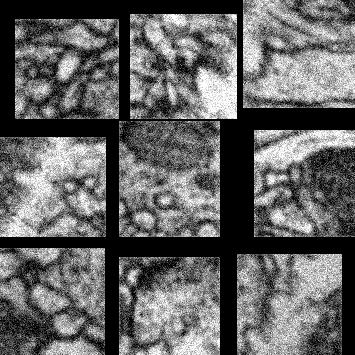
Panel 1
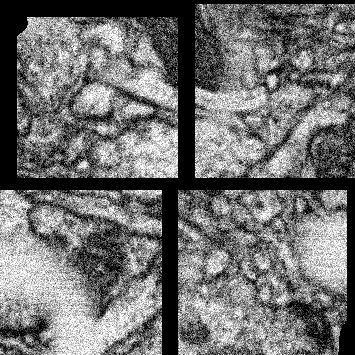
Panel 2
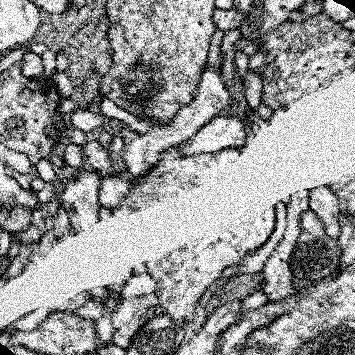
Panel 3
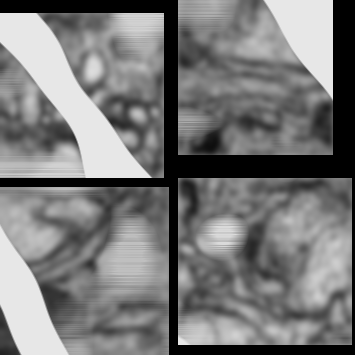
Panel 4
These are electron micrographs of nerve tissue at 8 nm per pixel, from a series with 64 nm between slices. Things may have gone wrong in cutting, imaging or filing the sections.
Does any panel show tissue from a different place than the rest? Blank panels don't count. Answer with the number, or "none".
none

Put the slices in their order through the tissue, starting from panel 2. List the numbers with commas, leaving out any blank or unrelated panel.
2, 1, 4, 3

